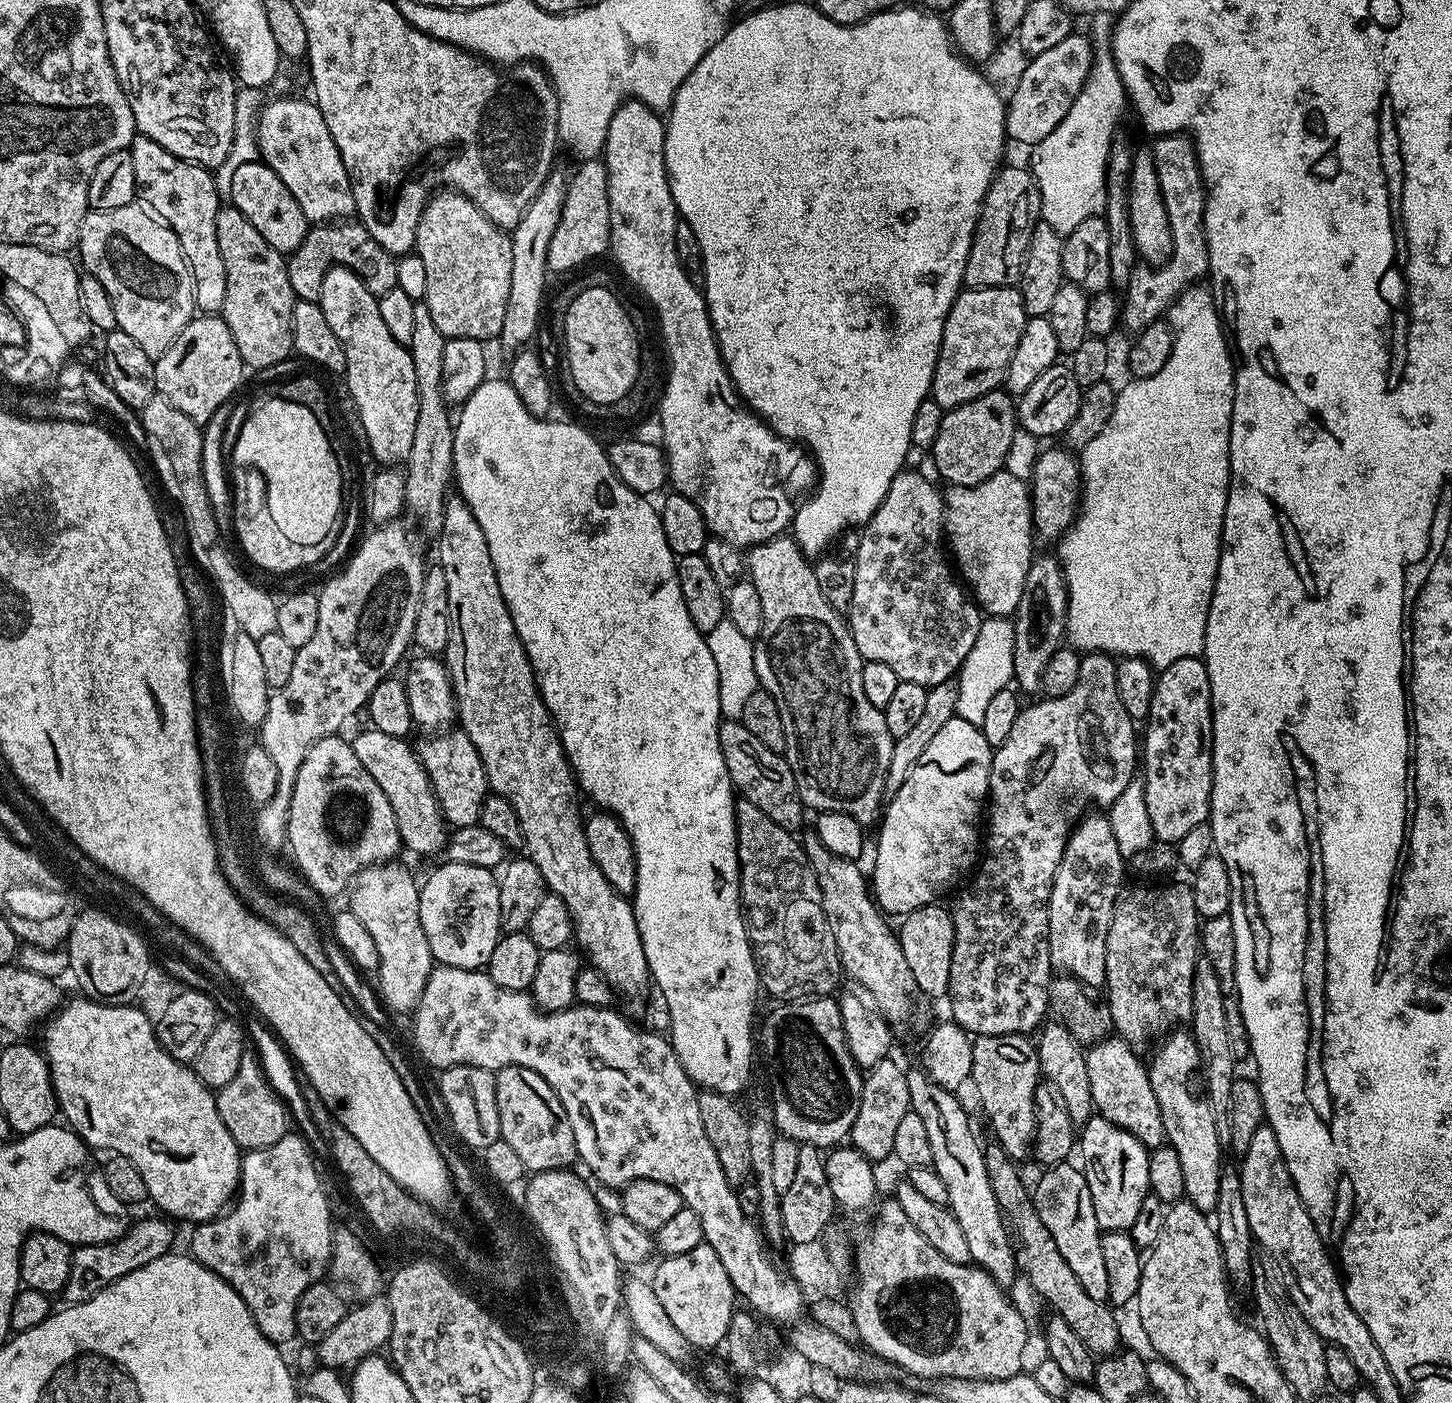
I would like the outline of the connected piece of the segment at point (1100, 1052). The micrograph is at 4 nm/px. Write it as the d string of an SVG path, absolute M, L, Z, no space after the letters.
M1109 1035L1107 1040L1099 1040L1086 1052L1086 1070L1090 1074L1090 1094L1093 1109L1102 1118L1114 1122L1122 1130L1134 1134L1138 1142L1151 1150L1165 1143L1162 1126L1162 1110L1158 1110L1158 1098L1154 1086L1150 1086L1145 1061L1136 1057L1137 1049L1120 1039Z

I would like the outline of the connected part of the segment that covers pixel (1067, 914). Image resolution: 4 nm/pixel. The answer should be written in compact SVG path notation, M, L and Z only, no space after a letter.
M1107 815L1082 820L1071 829L1062 862L1054 874L1048 903L1048 949L1053 969L1100 990L1105 987L1106 938L1110 934L1114 902L1125 883L1126 857L1118 850Z

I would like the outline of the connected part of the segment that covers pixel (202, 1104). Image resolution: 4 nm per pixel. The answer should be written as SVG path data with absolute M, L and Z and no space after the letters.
M87 998L79 999L72 1000L69 1004L67 1001L43 1025L43 1028L45 1028L42 1051L45 1060L48 1062L48 1073L52 1075L52 1088L56 1091L56 1102L59 1111L62 1113L62 1116L68 1119L65 1120L67 1127L71 1128L88 1145L89 1149L109 1148L109 1153L122 1156L125 1160L131 1162L138 1170L138 1174L142 1174L142 1182L146 1182L146 1190L151 1203L156 1203L161 1208L161 1210L159 1209L161 1213L169 1212L169 1214L164 1214L167 1214L169 1217L177 1216L180 1220L192 1220L191 1222L203 1222L219 1216L221 1212L229 1207L230 1201L238 1191L242 1152L241 1149L236 1147L230 1130L226 1130L226 1126L218 1114L218 1106L216 1105L213 1089L207 1088L196 1077L195 1071L187 1063L180 1063L167 1053L167 1050L156 1037L153 1021L149 1020L147 1014L138 1006L101 1004Z

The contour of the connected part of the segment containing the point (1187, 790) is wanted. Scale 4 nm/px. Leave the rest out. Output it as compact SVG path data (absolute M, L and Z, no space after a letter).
M1200 656L1182 658L1157 675L1150 714L1142 728L1142 779L1146 814L1150 814L1152 834L1157 841L1175 846L1192 827L1207 821L1212 793L1212 695L1208 671Z

